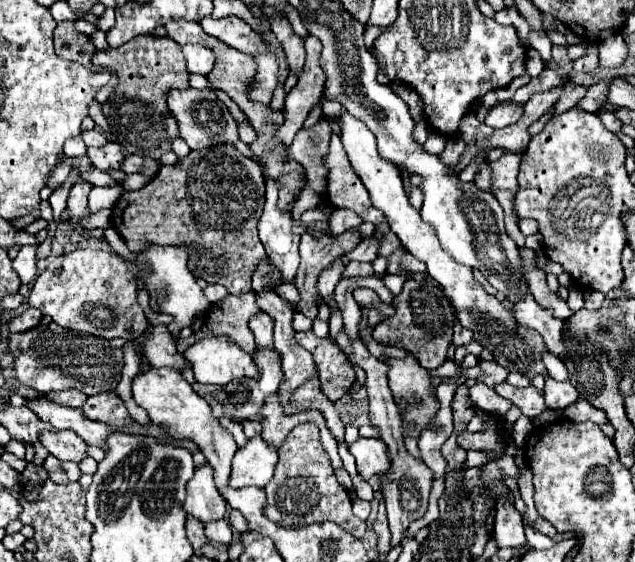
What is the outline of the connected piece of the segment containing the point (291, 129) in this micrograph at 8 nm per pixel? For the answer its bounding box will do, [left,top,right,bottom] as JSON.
[274,37,324,147]

